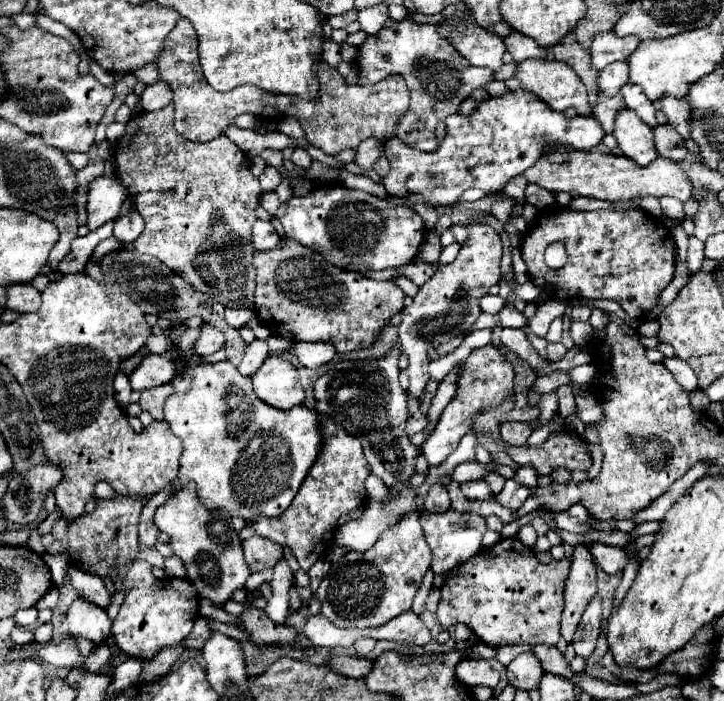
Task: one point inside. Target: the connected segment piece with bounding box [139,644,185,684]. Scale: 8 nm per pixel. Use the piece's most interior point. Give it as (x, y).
(160, 664)

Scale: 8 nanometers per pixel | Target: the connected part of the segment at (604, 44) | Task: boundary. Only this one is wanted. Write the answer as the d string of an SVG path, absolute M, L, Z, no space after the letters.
M597 34L591 44L591 66L601 72L607 64L615 60L627 60L633 52L635 46L639 46L637 38L617 38L615 34Z

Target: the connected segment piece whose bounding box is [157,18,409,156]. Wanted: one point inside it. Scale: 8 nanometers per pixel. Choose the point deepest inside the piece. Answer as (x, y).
(344, 115)

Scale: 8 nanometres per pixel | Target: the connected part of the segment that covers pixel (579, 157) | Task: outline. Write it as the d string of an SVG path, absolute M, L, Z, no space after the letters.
M567 150L567 162L557 164L549 160L549 154L545 152L535 166L523 172L525 178L549 192L569 192L573 198L579 196L591 196L599 200L631 200L635 196L673 196L681 202L689 200L689 194L693 192L693 184L687 178L687 174L671 160L657 158L651 162L651 166L641 168L637 162L633 162L627 156L621 154L609 154L609 152L583 152L583 150Z

